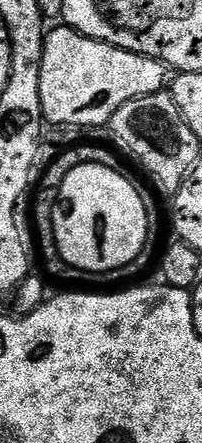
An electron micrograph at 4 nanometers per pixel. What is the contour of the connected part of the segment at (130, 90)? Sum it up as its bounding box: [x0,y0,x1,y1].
[40,28,168,129]

